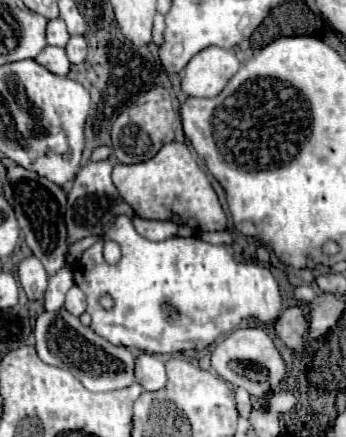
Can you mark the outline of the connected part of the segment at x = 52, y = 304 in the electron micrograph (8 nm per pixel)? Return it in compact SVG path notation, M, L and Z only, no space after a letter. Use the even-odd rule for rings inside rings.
M65 263L63 269L57 271L57 275L53 275L49 279L49 287L45 291L45 299L43 299L43 308L45 311L59 311L63 307L65 301L65 293L67 289L73 285L73 271L71 267Z

